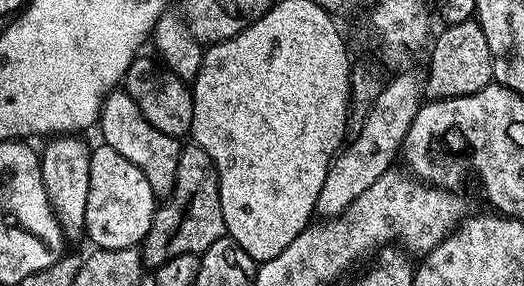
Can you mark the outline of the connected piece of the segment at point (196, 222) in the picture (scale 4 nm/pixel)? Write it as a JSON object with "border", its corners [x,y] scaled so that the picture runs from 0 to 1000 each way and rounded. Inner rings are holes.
{"border":[[[372,493],[345,510],[340,549],[340,591],[328,678],[300,720],[286,801],[271,853],[277,937],[307,934],[324,899],[347,885],[387,892],[408,843],[429,832],[427,762],[424,759],[424,689],[420,685],[420,622],[416,591]]]}

